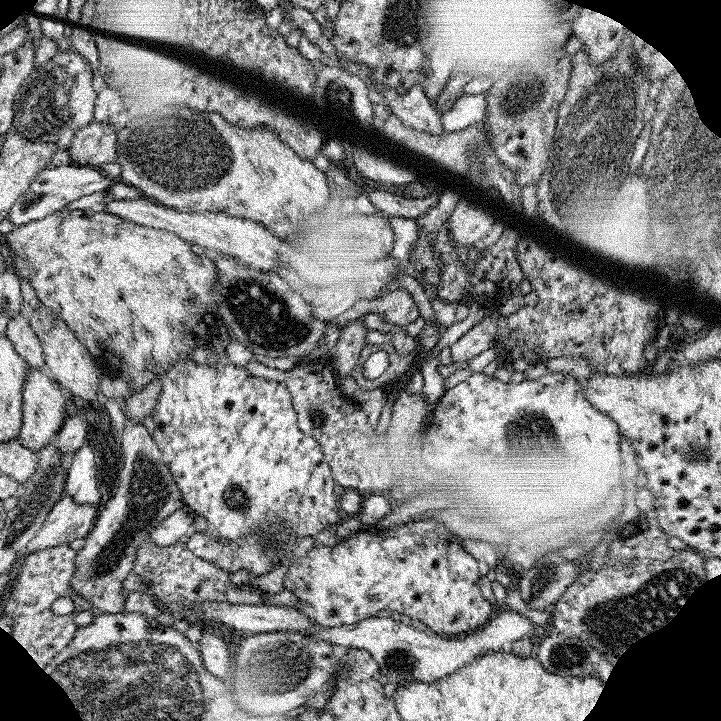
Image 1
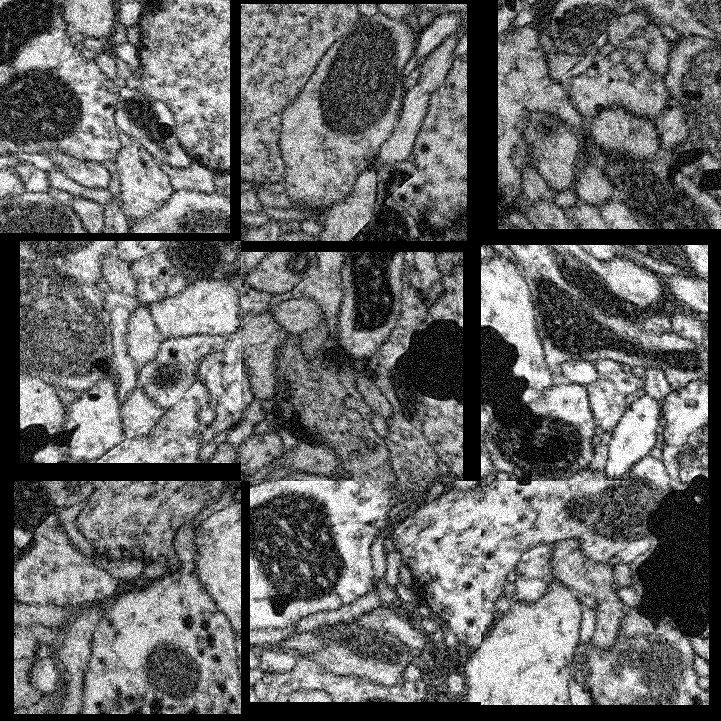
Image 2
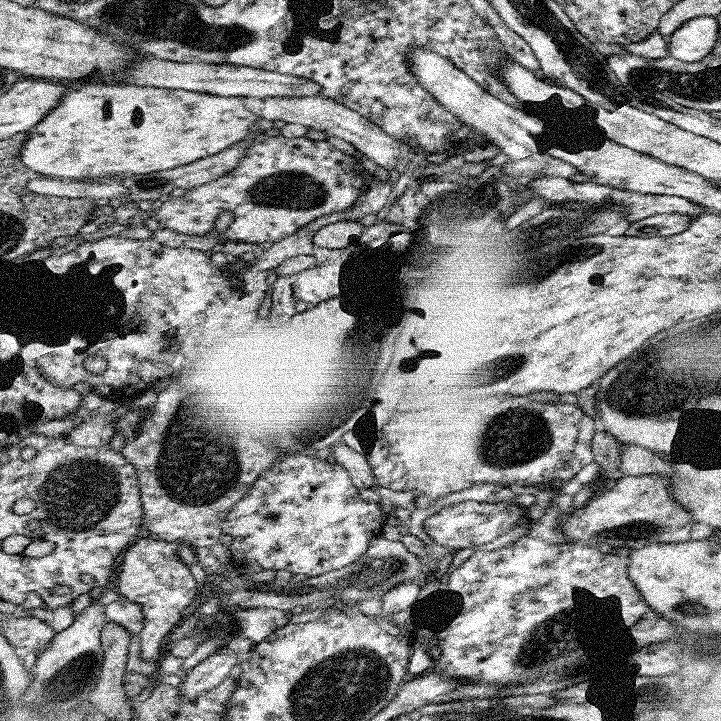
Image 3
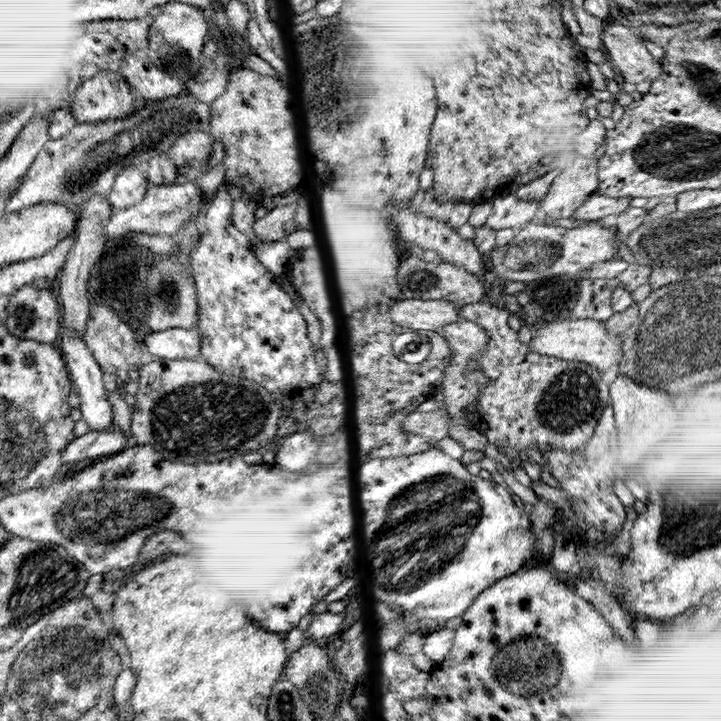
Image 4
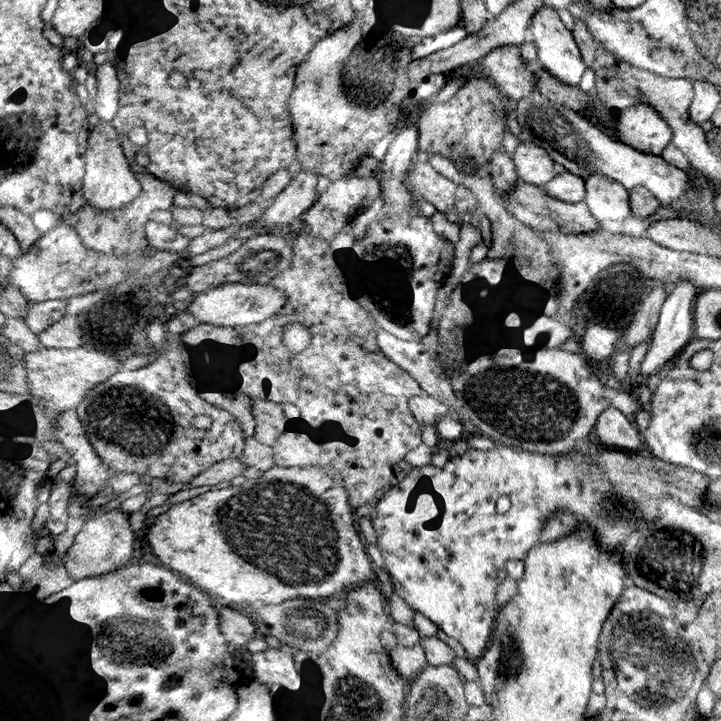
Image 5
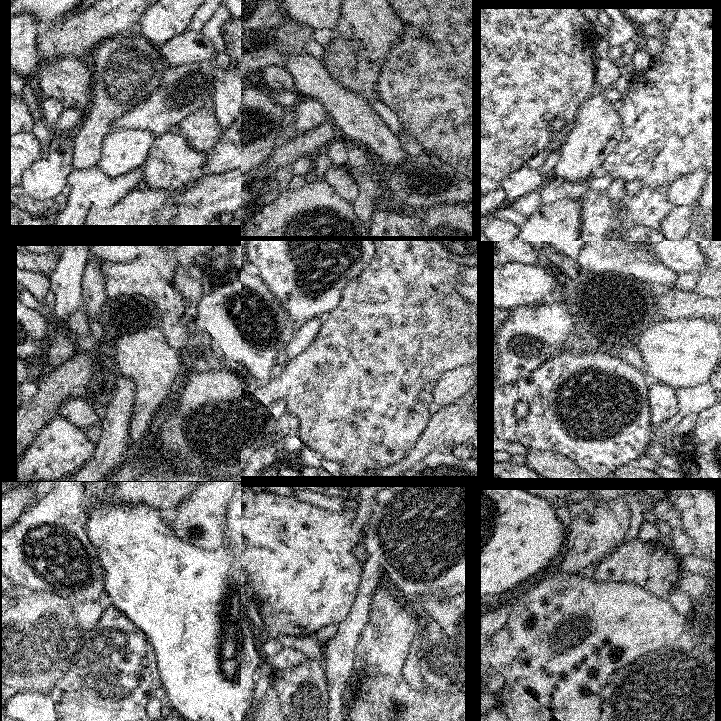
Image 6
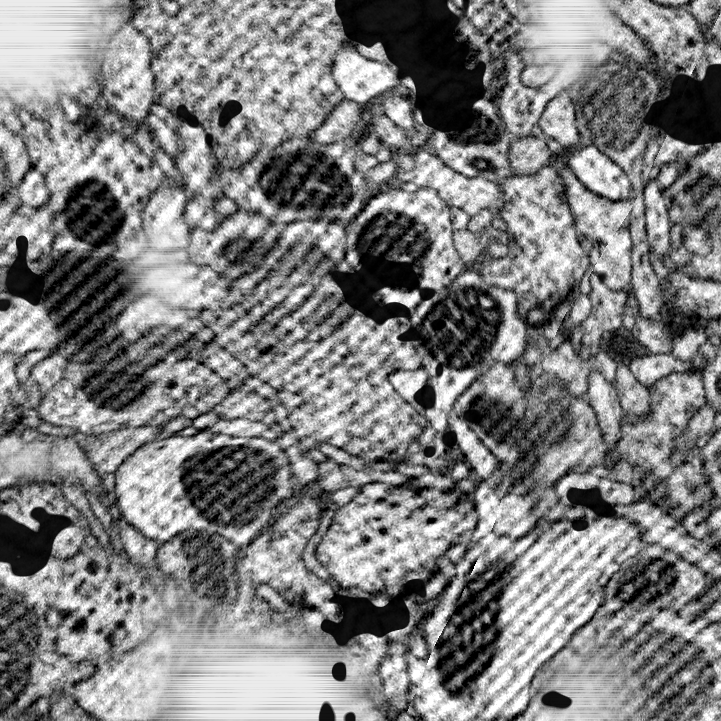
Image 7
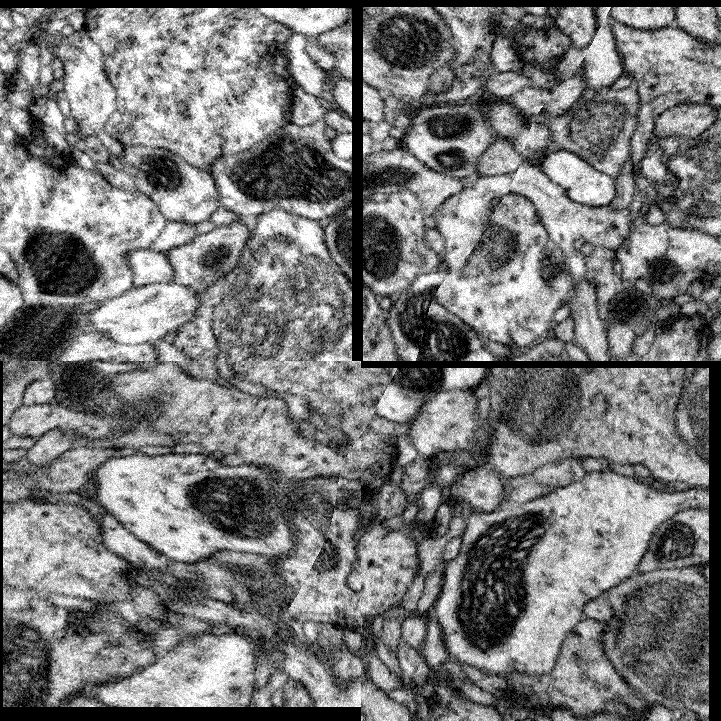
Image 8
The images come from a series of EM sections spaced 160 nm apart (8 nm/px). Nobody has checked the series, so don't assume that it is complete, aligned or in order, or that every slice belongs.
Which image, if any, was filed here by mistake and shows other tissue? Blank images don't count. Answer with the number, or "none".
3

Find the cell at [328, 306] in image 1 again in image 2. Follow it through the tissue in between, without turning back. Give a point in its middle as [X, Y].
[297, 316]

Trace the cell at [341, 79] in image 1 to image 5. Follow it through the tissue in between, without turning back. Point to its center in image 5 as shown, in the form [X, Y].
[108, 99]

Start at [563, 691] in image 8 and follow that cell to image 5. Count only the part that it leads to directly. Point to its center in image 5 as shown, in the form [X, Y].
[652, 665]

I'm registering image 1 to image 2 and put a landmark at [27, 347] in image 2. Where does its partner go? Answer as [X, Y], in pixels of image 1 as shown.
[616, 144]

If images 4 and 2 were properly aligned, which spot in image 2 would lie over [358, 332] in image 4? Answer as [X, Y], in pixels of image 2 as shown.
[326, 340]

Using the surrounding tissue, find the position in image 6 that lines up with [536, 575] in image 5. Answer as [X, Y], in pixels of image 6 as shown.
[210, 588]

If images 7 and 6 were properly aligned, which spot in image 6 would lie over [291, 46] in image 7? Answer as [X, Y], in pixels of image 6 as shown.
[431, 62]

